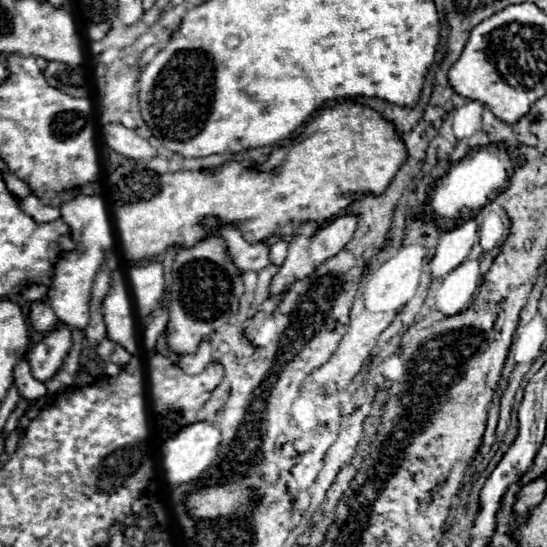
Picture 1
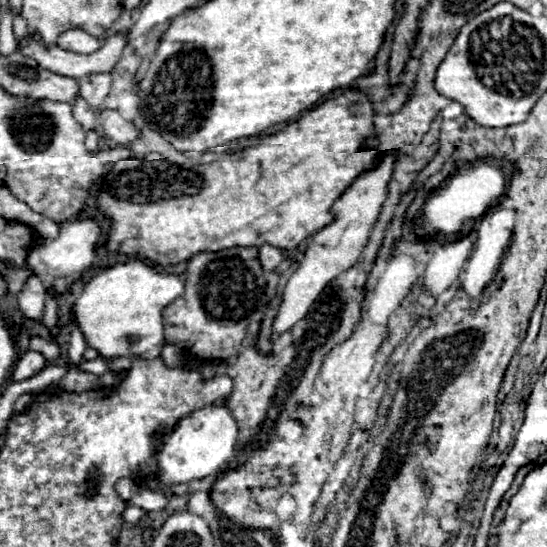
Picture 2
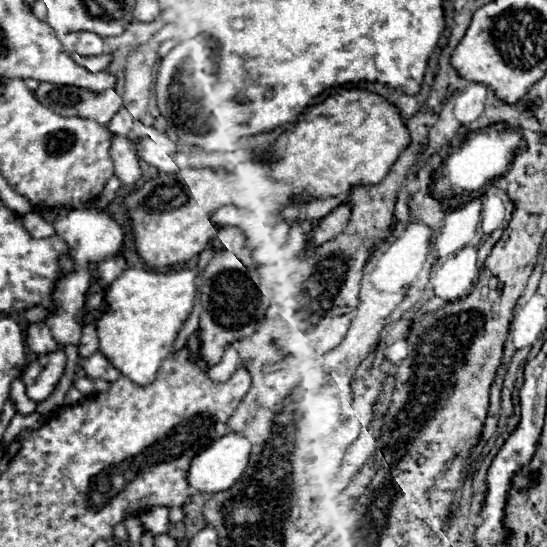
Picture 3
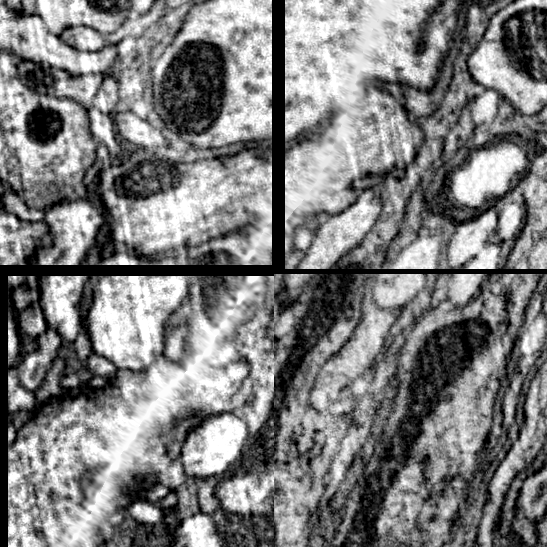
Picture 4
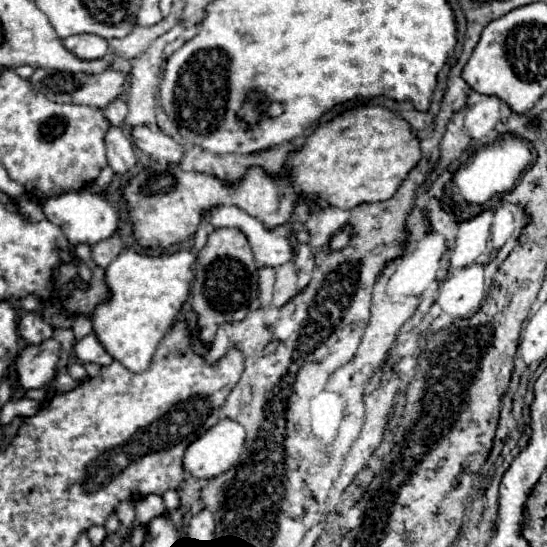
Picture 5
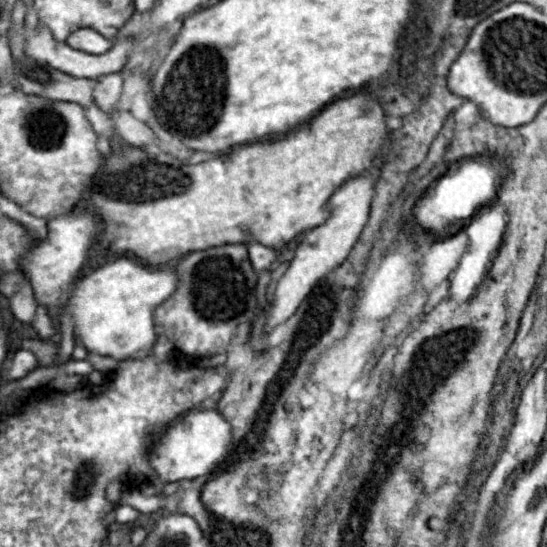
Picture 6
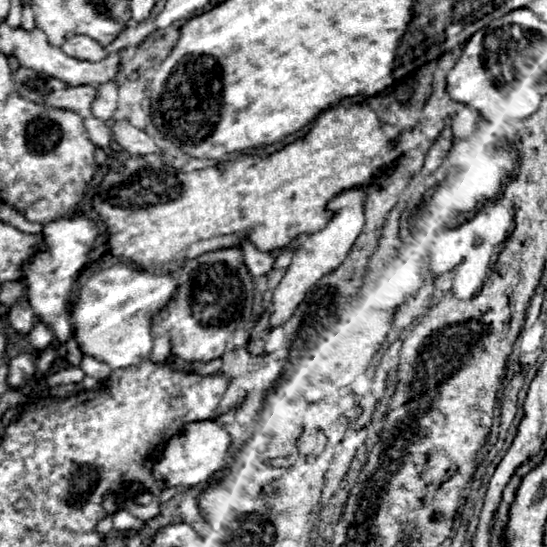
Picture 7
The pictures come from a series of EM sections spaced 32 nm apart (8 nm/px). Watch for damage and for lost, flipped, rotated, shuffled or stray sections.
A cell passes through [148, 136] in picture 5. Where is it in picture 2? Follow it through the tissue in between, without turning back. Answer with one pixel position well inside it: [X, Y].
[117, 129]

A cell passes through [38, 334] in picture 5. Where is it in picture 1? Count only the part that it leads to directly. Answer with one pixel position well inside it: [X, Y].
[42, 317]

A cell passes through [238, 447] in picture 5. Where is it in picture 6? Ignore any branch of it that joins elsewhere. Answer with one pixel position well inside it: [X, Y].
[190, 449]

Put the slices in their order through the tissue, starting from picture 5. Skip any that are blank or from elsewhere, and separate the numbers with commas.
5, 3, 1, 4, 7, 6, 2

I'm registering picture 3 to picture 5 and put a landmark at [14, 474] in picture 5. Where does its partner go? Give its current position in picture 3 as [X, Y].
[22, 488]

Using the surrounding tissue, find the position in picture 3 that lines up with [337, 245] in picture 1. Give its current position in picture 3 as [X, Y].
[337, 229]

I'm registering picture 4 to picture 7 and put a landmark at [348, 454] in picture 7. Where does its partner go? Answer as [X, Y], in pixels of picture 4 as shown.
[345, 455]

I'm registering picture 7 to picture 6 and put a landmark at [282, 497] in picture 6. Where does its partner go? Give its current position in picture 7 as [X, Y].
[287, 490]

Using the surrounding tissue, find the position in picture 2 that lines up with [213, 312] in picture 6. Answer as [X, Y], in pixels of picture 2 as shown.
[224, 312]

